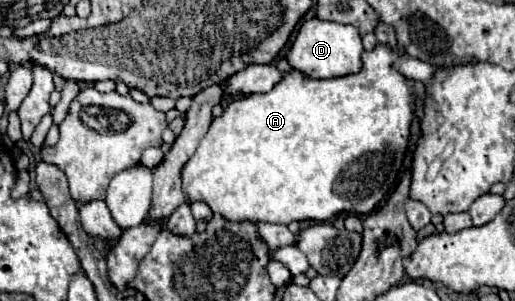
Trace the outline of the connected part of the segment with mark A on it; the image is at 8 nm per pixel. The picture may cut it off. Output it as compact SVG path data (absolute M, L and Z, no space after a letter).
M377 44L375 50L363 52L361 62L363 68L357 74L347 74L339 78L329 78L329 80L313 80L313 78L303 78L301 72L293 70L281 78L273 86L271 92L265 94L251 94L243 98L233 98L223 114L219 118L213 118L209 132L197 146L193 158L185 164L183 168L183 190L187 202L201 200L209 204L213 212L219 212L227 220L251 220L251 222L275 222L275 224L289 224L293 220L333 220L339 214L369 214L377 208L379 202L383 202L397 186L397 180L403 172L405 158L407 158L407 148L411 140L411 124L415 116L415 96L411 92L411 86L407 84L407 78L395 70L395 62L401 58L401 50L389 48L385 44Z

